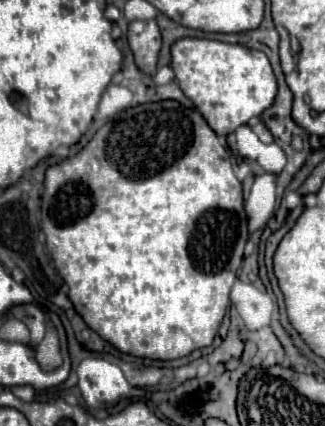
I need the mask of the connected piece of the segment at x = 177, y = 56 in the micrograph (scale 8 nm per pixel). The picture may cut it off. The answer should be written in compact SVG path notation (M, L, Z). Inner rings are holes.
M182 38L172 46L170 66L174 68L176 82L184 94L196 104L198 112L220 138L268 110L278 92L276 76L266 54L240 44L206 38Z

